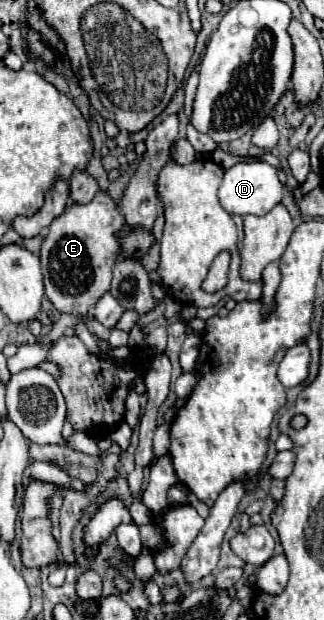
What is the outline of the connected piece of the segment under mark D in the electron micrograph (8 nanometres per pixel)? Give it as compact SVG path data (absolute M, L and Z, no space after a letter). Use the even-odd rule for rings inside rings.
M265 161L255 163L237 163L231 169L225 169L223 183L219 187L219 203L229 215L265 215L271 211L283 195L283 185L277 177L277 171L273 165Z

